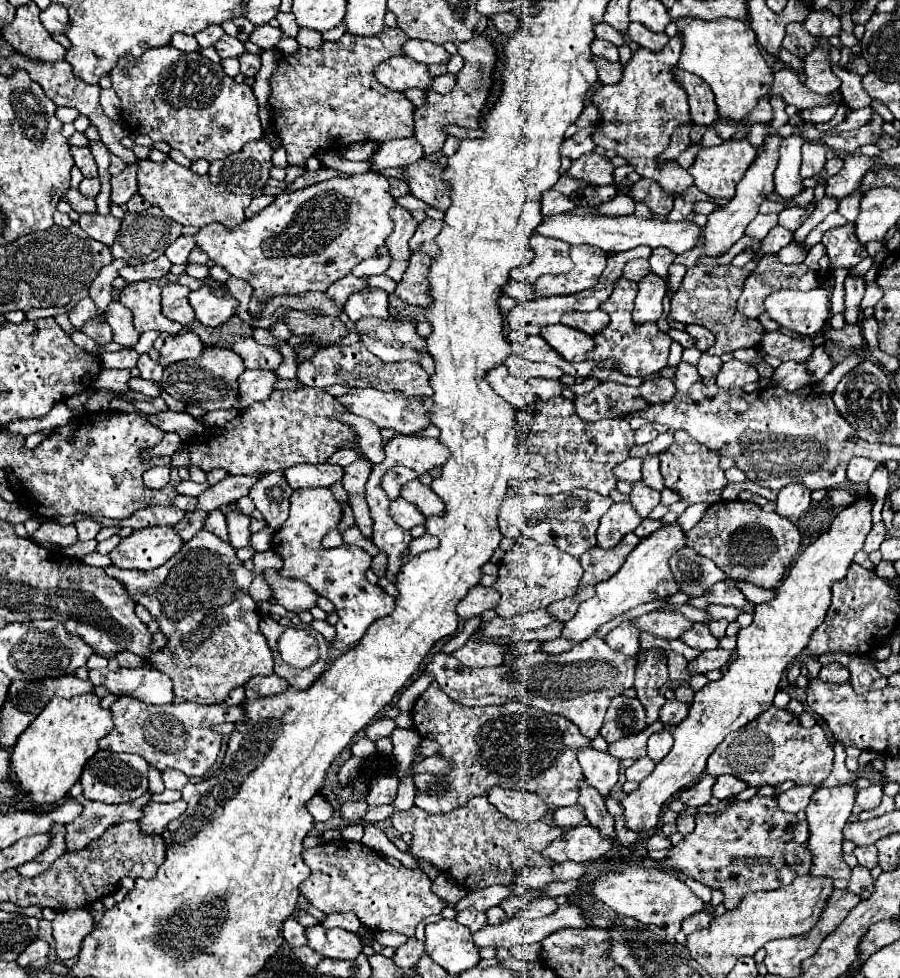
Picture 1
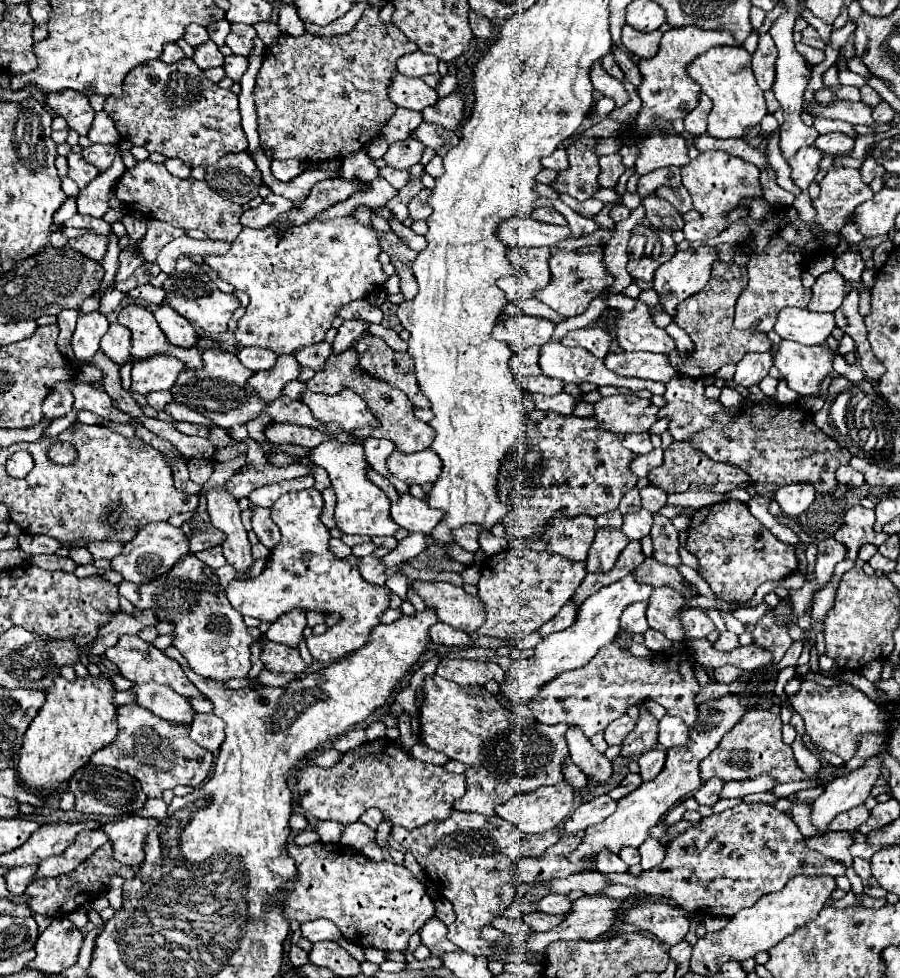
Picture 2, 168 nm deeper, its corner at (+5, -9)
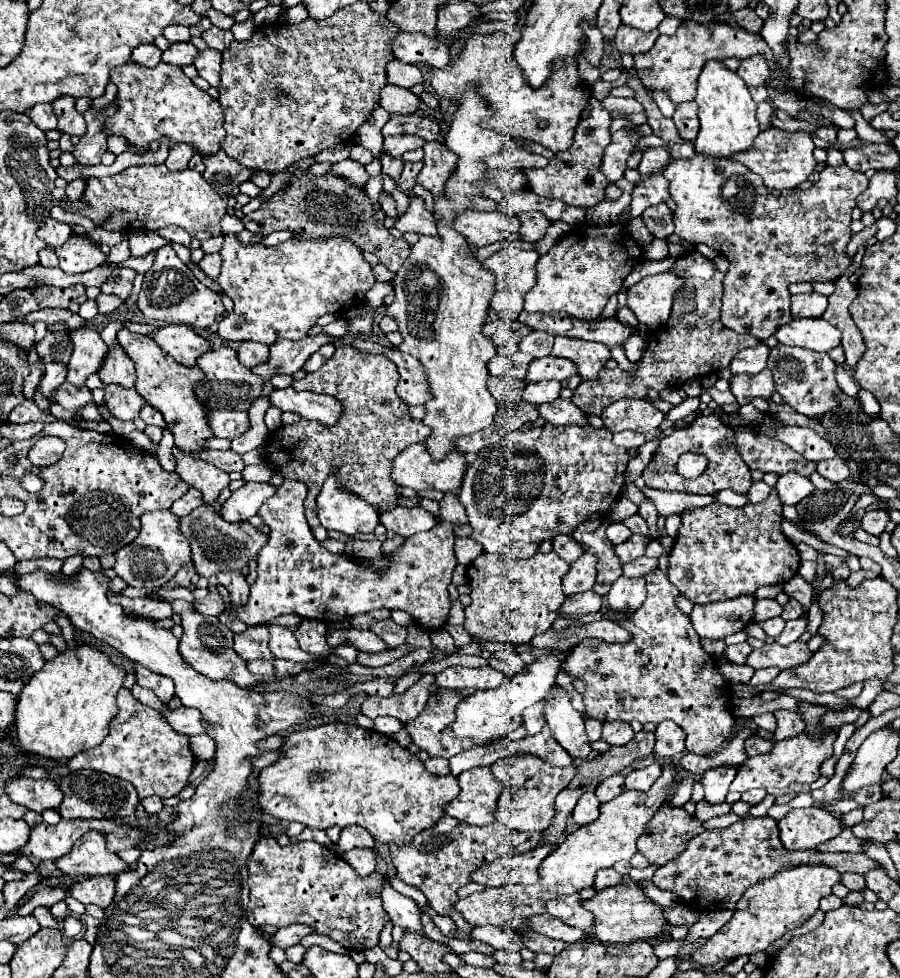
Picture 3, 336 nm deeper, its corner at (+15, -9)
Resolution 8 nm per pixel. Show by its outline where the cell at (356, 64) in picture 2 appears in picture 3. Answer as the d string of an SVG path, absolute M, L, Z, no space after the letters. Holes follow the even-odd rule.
M354 2L352 6L344 6L340 12L336 12L336 16L330 16L328 20L322 20L320 24L316 24L316 20L308 20L308 18L300 24L280 24L280 22L262 24L256 28L254 36L248 42L232 42L232 48L228 48L228 52L222 52L222 58L224 58L222 74L220 74L222 82L218 86L218 90L220 90L218 102L224 108L224 128L226 128L226 140L222 144L224 152L250 170L268 170L268 172L276 174L276 172L288 168L292 162L312 158L318 152L332 148L336 144L352 142L358 128L372 118L372 112L376 110L376 106L380 102L380 88L386 84L386 64L394 60L392 40L396 36L398 36L396 28L392 28L382 14L372 12L370 6L364 2Z

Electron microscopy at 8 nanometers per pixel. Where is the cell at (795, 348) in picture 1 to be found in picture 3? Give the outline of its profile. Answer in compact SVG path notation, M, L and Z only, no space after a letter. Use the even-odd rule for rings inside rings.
M778 344L770 350L768 368L774 374L776 390L780 392L784 402L790 404L796 412L810 416L810 418L818 418L836 406L836 398L834 398L834 390L838 388L838 384L834 380L836 362L828 354Z

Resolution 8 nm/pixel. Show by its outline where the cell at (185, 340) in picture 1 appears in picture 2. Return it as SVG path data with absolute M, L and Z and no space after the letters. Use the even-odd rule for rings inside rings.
M152 356L150 360L136 362L132 366L132 386L130 392L148 396L150 392L170 390L180 376L184 364L174 356Z

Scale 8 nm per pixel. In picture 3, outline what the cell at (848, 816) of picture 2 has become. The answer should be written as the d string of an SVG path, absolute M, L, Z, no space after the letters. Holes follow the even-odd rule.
M794 808L778 822L778 828L780 828L780 840L788 850L814 850L820 842L826 842L836 834L840 834L844 824L842 818L836 818L834 814L822 808Z

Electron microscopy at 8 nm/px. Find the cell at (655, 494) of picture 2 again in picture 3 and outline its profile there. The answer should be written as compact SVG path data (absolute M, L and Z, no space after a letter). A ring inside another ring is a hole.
M644 498L644 502L640 504L640 510L638 514L648 520L648 524L652 524L652 534L656 534L656 518L658 518L658 512L656 512L656 506L652 504L650 498Z

